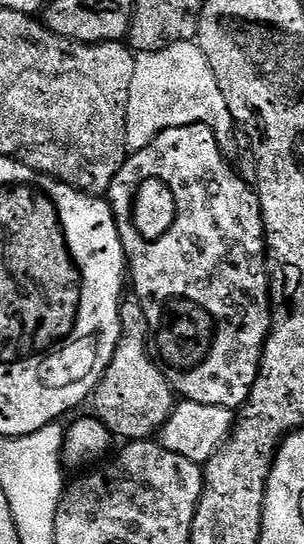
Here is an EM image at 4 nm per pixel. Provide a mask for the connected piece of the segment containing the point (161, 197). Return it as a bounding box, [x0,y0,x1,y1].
[108,124,270,410]

